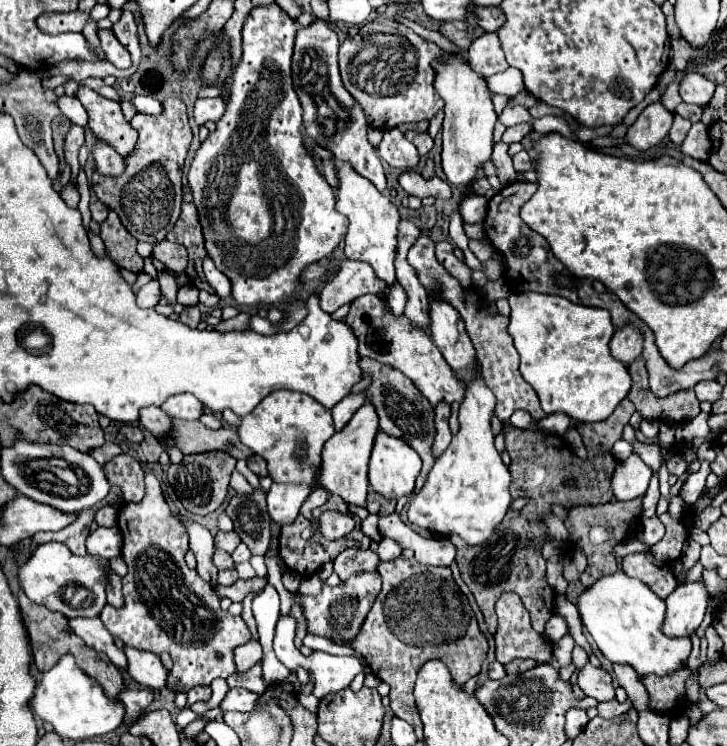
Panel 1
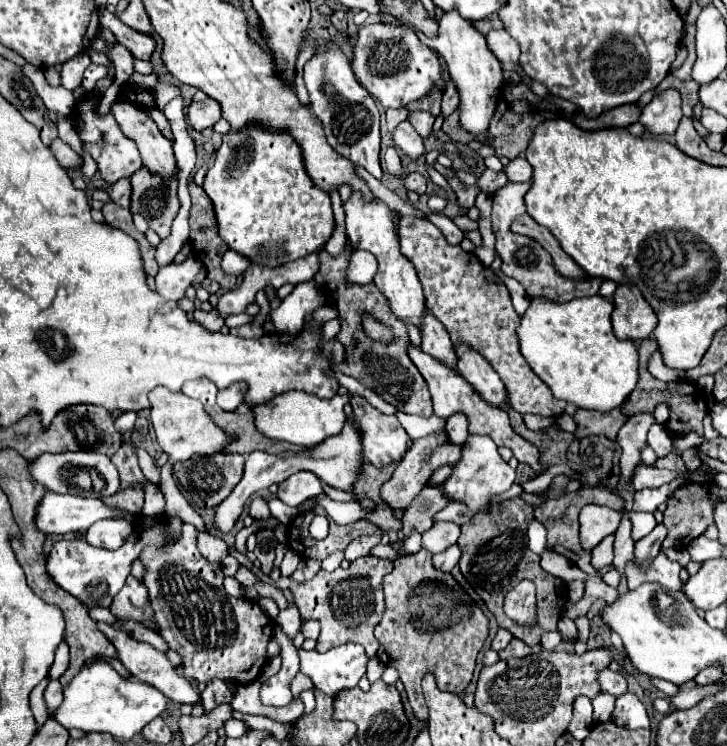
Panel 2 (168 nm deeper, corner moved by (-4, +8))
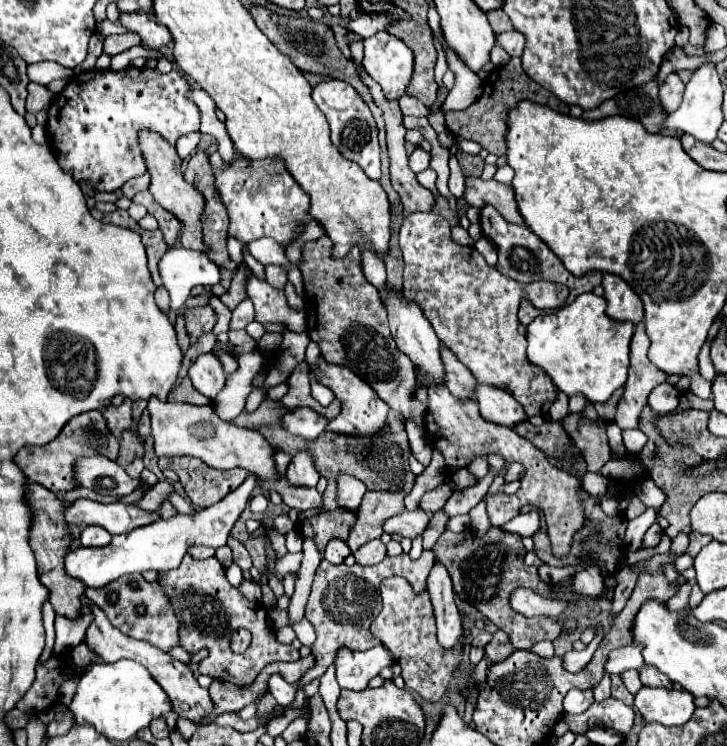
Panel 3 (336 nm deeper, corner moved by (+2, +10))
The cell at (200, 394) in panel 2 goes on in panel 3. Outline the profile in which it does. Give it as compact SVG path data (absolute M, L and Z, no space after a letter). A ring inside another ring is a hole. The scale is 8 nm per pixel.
M204 353L192 363L192 367L188 369L188 377L198 393L214 399L224 387L226 373L222 369L222 363L212 353Z

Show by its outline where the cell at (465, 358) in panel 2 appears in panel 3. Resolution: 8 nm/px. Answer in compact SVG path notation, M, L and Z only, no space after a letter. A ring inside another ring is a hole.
M478 383L474 395L486 421L514 427L516 423L528 419L522 405L518 405L518 401L514 401L514 397L510 397L510 393L506 393L504 389L494 389L492 385Z

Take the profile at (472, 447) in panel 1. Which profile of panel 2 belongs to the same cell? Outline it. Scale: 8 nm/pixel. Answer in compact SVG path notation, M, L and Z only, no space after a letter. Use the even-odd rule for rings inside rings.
M486 435L482 437L468 437L466 447L462 449L462 459L456 463L452 477L444 481L444 491L452 501L466 503L472 511L490 503L492 495L508 491L514 483L514 469L498 455L496 443L492 443Z

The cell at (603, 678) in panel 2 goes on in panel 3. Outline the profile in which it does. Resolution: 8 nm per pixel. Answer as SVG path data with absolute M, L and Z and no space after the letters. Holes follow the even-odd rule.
M610 675L610 681L612 681L612 697L614 697L614 699L624 701L626 705L632 705L632 703L634 703L634 695L632 695L624 685L622 685L620 677Z

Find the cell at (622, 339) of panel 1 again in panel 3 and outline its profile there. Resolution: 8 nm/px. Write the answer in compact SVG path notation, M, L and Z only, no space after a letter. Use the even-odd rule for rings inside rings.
M604 275L604 297L608 301L606 307L606 315L614 321L630 321L634 325L638 325L644 319L644 307L640 297L630 289L630 285L626 285L626 281L622 281L622 277L618 275Z

